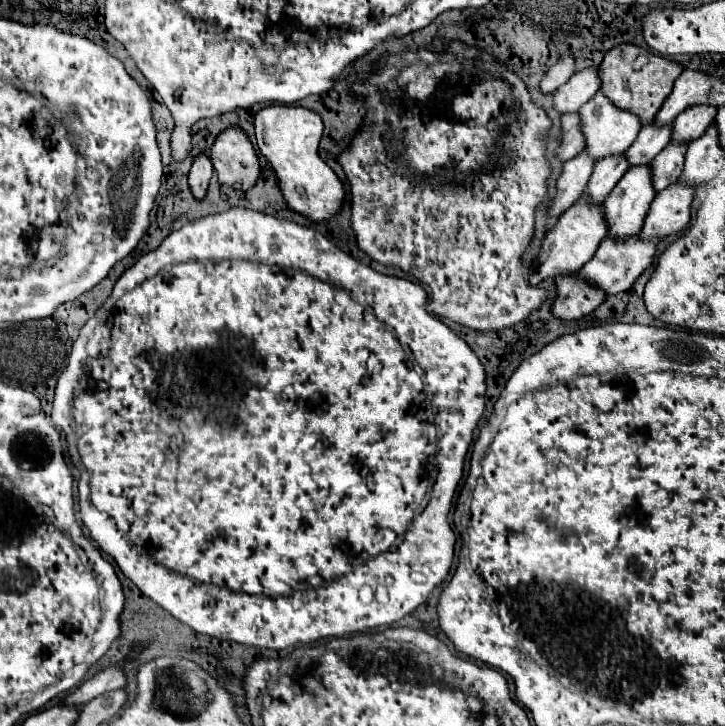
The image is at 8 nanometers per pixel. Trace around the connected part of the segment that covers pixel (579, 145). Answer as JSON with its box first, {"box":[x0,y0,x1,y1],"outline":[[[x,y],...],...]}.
{"box":[559,112,583,160],"outline":[[[579,112],[565,114],[563,118],[563,144],[559,148],[561,160],[569,160],[583,150],[583,130],[579,130]]]}

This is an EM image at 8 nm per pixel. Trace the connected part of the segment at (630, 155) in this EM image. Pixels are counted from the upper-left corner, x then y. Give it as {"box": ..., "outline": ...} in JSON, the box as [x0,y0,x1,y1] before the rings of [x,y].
{"box":[627,122,671,166],"outline":[[[649,122],[641,128],[637,140],[627,150],[627,160],[631,166],[649,164],[671,140],[671,126],[663,126],[663,130],[655,130],[655,122]]]}

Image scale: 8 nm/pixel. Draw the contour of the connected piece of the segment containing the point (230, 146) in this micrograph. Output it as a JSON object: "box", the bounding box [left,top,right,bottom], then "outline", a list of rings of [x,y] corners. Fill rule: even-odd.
{"box":[211,126,259,190],"outline":[[[241,126],[225,128],[211,148],[211,162],[219,182],[247,190],[259,174],[259,158],[253,142]]]}

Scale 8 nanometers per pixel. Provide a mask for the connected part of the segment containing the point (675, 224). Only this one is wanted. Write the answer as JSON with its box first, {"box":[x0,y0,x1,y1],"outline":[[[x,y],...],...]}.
{"box":[641,180,695,238],"outline":[[[679,180],[673,182],[667,190],[661,190],[651,204],[641,236],[665,238],[685,228],[691,218],[693,194],[695,190],[687,190],[687,186],[679,186]]]}

